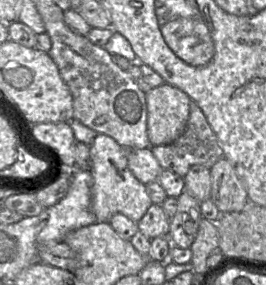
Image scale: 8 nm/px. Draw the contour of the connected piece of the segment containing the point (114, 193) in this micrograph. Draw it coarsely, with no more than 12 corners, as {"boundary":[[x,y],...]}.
{"boundary":[[106,134],[90,147],[97,222],[138,222],[153,204]]}

